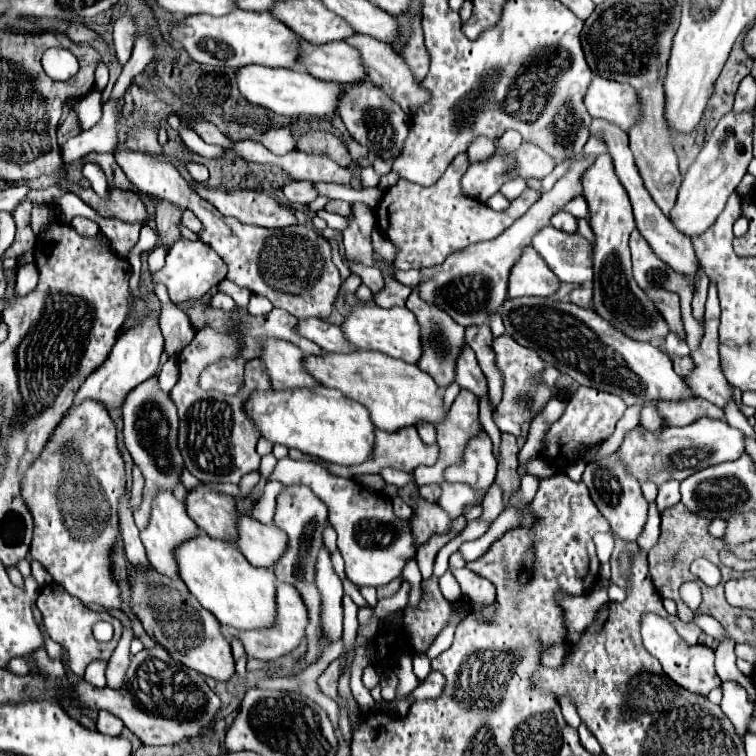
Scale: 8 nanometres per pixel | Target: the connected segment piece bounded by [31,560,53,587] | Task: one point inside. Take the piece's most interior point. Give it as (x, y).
(43, 578)

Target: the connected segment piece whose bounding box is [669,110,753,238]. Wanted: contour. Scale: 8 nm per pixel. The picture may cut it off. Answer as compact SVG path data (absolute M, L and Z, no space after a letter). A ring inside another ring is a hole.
M753 110L741 112L741 114L733 114L733 112L725 114L723 120L713 130L711 138L705 142L695 164L683 176L683 184L679 188L677 202L673 210L669 212L669 220L687 238L699 236L715 224L729 196L735 192L735 188L743 180L747 166L753 158L751 154L751 114Z

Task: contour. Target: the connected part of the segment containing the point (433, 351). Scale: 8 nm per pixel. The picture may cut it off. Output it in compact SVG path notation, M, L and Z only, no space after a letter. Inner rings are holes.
M413 288L409 300L407 300L407 308L417 316L417 322L421 326L421 344L423 344L423 354L417 362L417 366L421 370L425 370L427 374L431 374L431 378L435 380L435 384L439 388L447 388L451 382L455 382L455 362L459 358L459 354L463 352L465 346L465 328L459 326L445 310L441 310L435 304L425 302L419 296L419 290Z

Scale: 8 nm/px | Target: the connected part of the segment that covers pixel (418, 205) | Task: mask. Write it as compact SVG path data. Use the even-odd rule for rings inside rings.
M459 154L443 178L433 186L419 186L407 180L399 180L395 186L385 190L383 194L383 232L389 236L391 242L399 246L399 258L393 262L395 270L411 270L411 268L433 268L445 262L447 256L467 248L469 244L493 240L503 230L507 230L517 218L521 218L533 202L539 200L541 192L527 188L519 198L511 202L511 206L503 212L495 212L483 202L469 198L461 190L461 178L469 168L467 154ZM443 226L445 226L445 256L443 256Z

